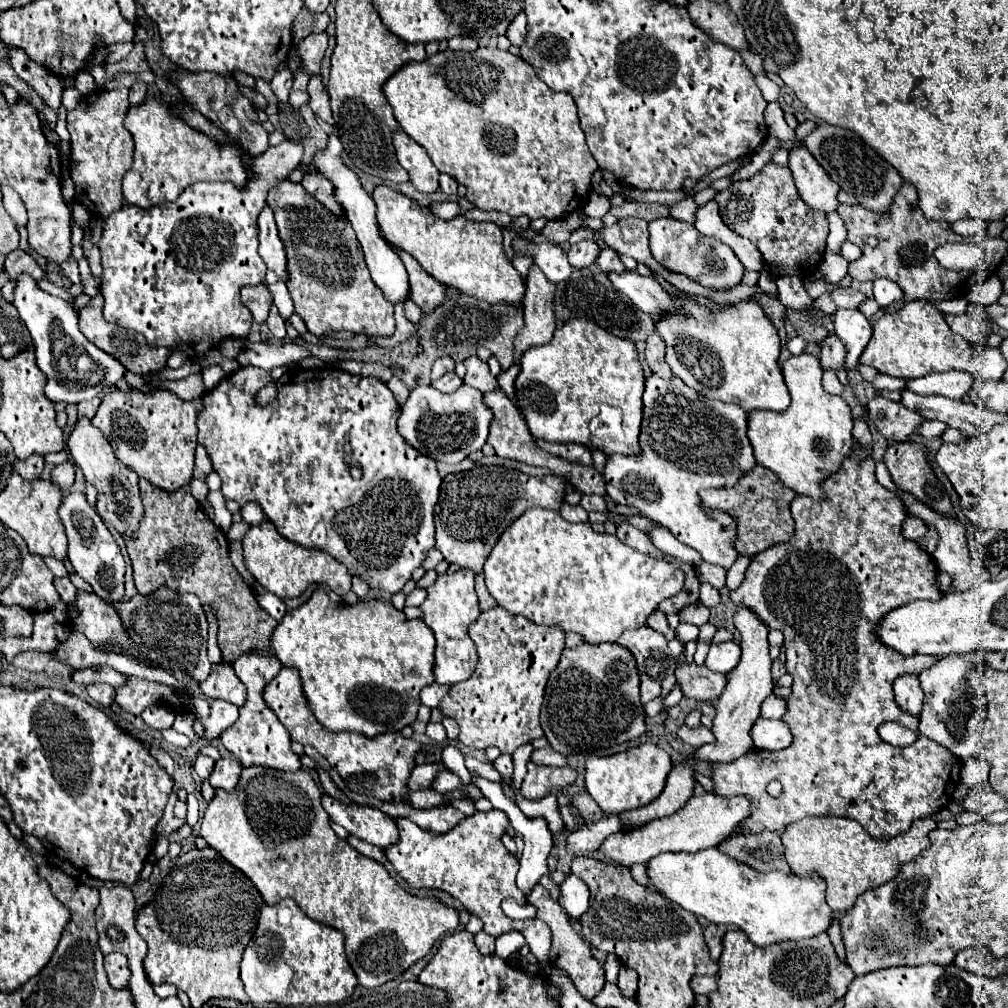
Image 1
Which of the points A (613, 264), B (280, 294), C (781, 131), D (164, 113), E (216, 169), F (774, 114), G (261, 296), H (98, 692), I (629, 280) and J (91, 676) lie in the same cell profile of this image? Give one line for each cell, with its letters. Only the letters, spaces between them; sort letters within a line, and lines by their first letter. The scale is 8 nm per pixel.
A
B
C F
D E
G
H
I
J

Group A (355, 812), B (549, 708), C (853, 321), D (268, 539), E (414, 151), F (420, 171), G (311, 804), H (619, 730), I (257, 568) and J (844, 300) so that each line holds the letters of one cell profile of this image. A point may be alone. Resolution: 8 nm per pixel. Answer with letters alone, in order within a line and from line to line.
A
B H
C
D I
E F
G
J

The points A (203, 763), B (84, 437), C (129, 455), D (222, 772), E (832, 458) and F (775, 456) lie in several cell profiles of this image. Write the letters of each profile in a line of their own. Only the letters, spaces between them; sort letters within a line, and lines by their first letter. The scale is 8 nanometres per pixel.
A
B
C
D
E F

